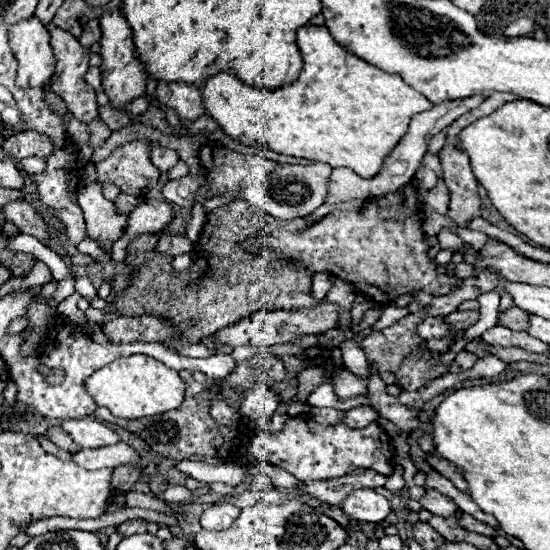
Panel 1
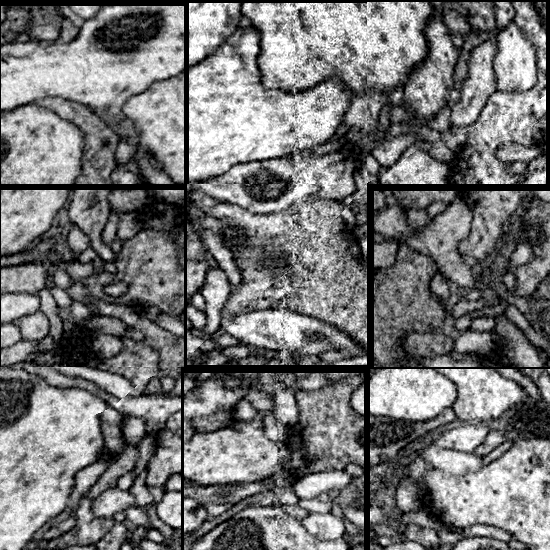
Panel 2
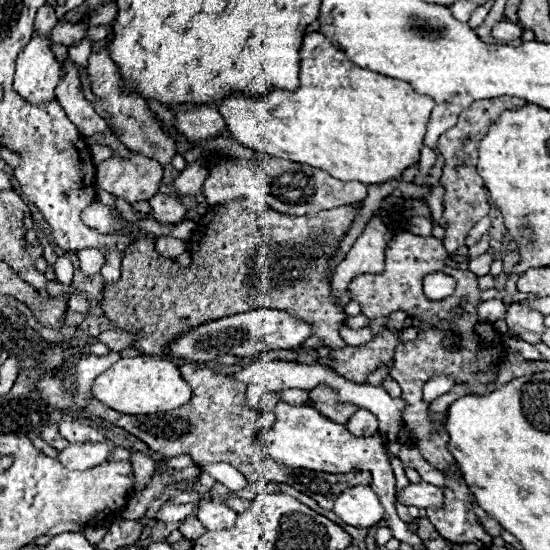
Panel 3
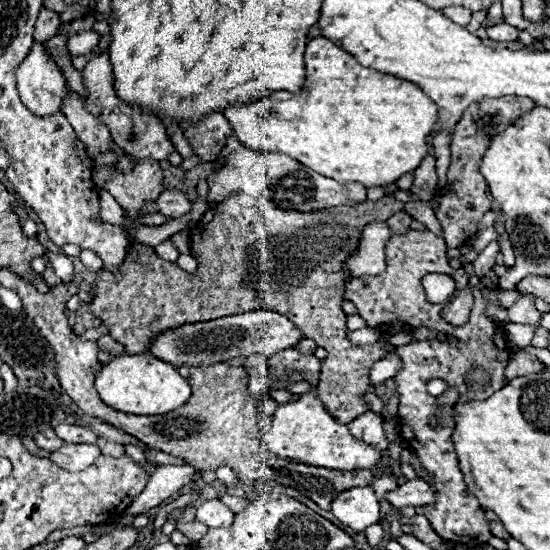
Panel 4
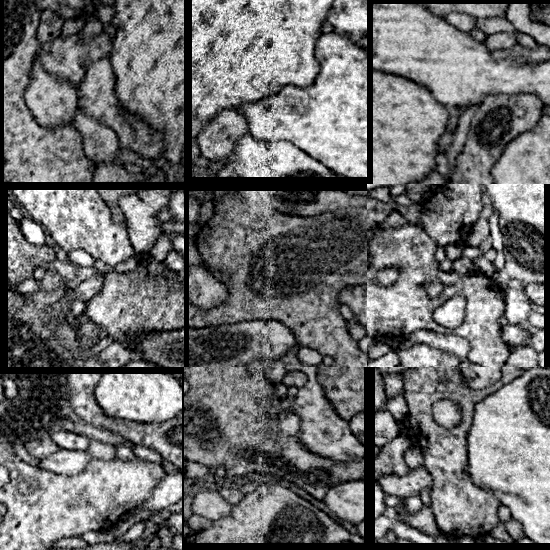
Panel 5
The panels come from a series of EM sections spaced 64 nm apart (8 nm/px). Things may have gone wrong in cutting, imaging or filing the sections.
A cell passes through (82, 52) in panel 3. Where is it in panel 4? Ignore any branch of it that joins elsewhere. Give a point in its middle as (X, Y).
(80, 46)

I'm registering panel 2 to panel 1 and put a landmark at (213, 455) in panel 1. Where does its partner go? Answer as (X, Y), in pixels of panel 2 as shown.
(328, 464)

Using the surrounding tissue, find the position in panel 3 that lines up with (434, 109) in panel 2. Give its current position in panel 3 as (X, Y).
(115, 110)

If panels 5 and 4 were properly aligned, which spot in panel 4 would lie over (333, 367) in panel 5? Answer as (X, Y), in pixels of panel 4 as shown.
(336, 375)

